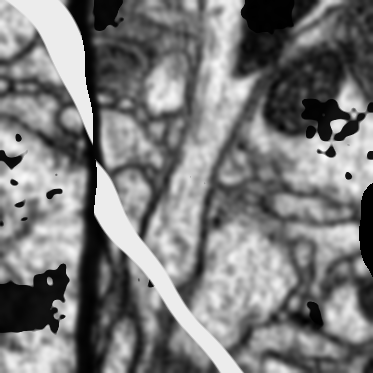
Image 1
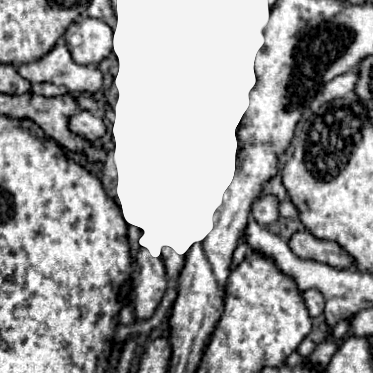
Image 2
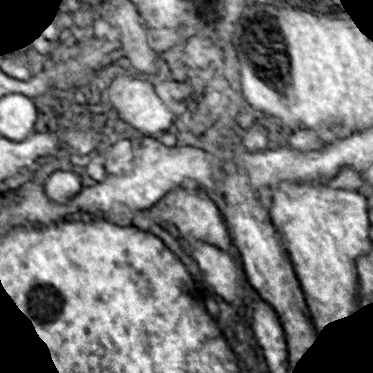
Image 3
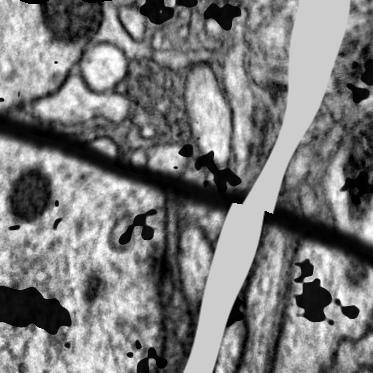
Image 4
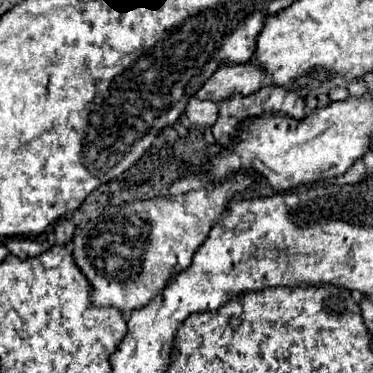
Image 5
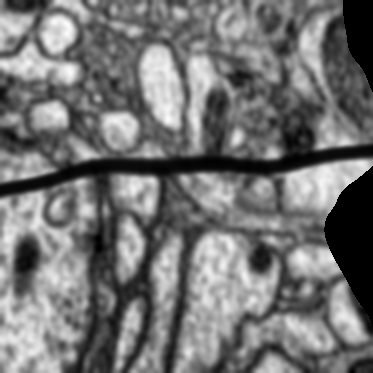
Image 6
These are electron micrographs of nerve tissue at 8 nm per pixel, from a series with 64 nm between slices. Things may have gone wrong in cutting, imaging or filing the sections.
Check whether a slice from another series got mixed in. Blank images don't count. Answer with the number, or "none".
5

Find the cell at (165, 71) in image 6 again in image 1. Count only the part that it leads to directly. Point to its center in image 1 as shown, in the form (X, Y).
(167, 90)

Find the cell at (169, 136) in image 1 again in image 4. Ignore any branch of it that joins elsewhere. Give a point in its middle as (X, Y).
(297, 171)

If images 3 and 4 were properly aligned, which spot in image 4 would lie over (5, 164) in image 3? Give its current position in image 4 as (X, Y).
(65, 105)

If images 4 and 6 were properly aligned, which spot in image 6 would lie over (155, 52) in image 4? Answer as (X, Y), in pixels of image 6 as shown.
(110, 20)

